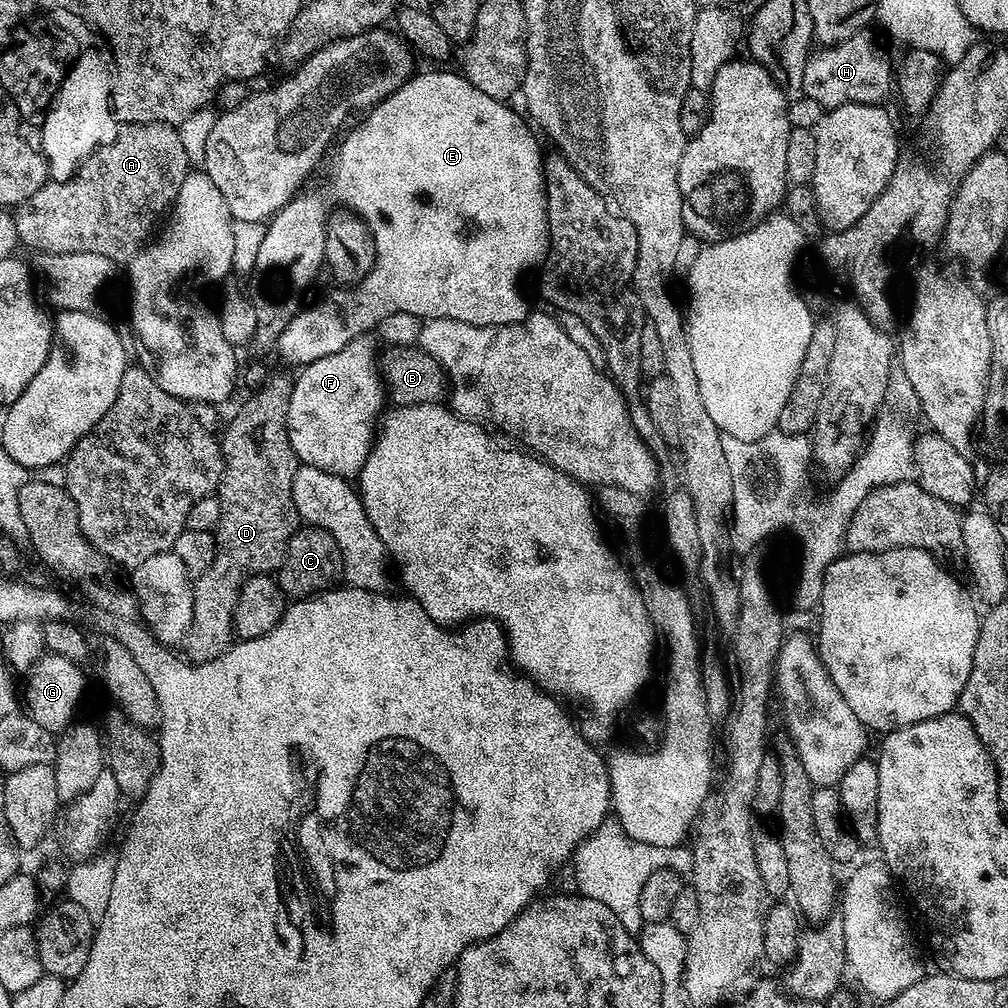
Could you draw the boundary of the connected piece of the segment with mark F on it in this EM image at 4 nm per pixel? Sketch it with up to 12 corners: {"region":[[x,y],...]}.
{"region":[[365,340],[301,367],[295,459],[355,477],[385,411]]}

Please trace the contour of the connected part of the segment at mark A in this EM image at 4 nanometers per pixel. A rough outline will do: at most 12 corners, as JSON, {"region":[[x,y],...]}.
{"region":[[125,124],[15,209],[40,254],[131,261],[189,160]]}

